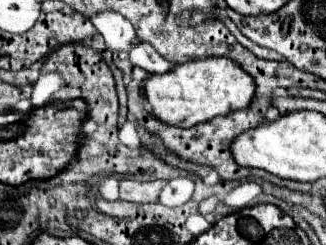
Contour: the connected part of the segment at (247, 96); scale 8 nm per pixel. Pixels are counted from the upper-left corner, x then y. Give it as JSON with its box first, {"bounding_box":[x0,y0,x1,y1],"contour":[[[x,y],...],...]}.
{"bounding_box":[145,58,255,126],"contour":[[[205,58],[189,60],[185,64],[173,66],[167,74],[147,76],[145,80],[145,100],[151,106],[151,116],[171,126],[195,126],[217,116],[225,116],[235,110],[245,110],[251,104],[255,92],[253,78],[229,58]]]}

